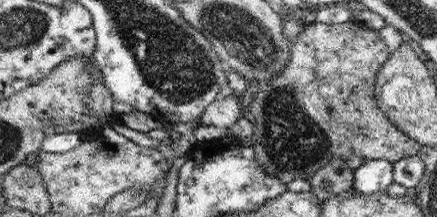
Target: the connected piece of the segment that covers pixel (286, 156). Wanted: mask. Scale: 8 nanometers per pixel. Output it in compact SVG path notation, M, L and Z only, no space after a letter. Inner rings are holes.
M357 20L337 24L314 22L305 25L290 52L290 64L283 74L264 83L259 92L255 91L255 97L247 108L254 118L252 138L258 165L266 174L288 183L295 178L310 179L317 170L336 158L349 159L355 156L394 163L418 154L421 145L401 132L382 113L376 101L374 88L377 74L390 57L390 48L382 41L379 31Z

